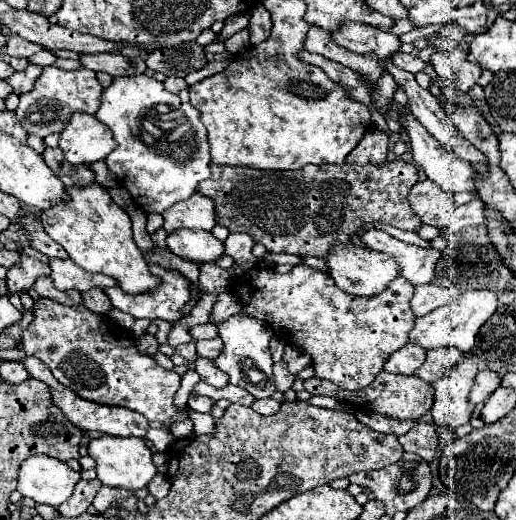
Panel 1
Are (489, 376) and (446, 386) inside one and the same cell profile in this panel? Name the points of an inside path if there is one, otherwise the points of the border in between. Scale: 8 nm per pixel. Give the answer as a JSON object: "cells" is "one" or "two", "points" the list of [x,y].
{"cells":"two","points":[[474,408],[468,402],[468,396],[474,378],[477,376],[477,373],[480,370]]}

